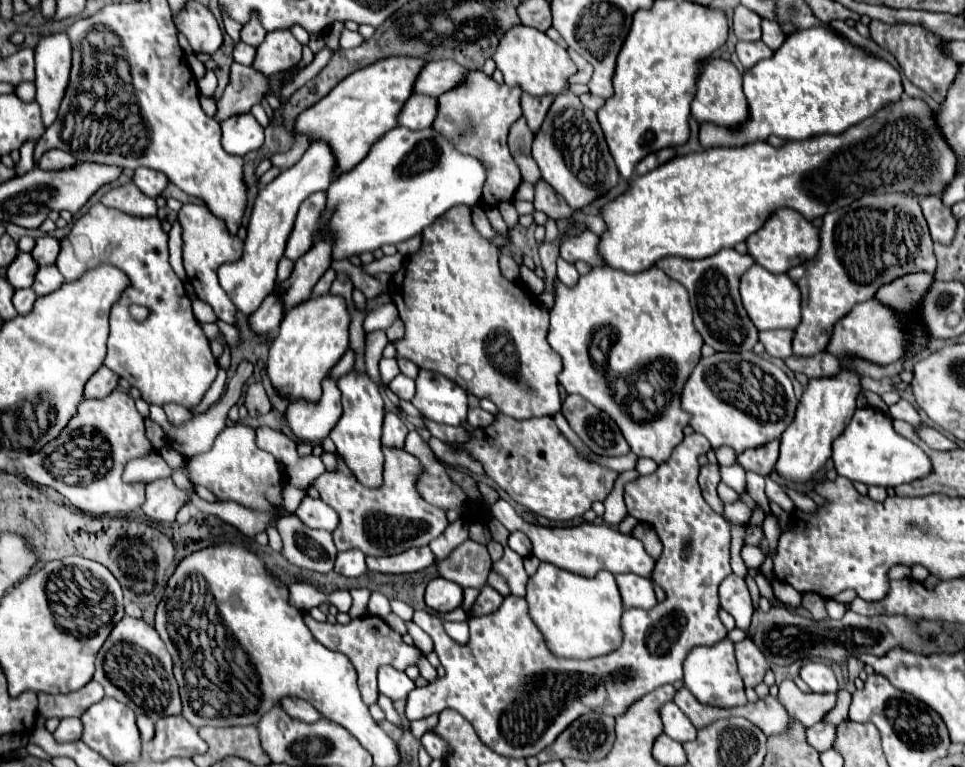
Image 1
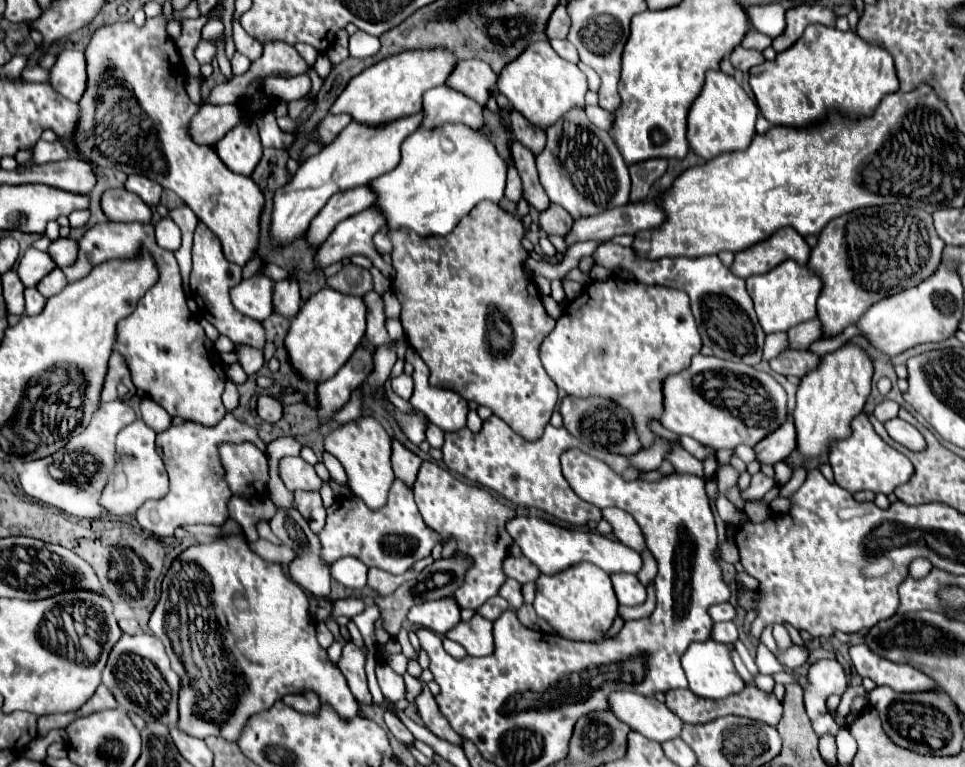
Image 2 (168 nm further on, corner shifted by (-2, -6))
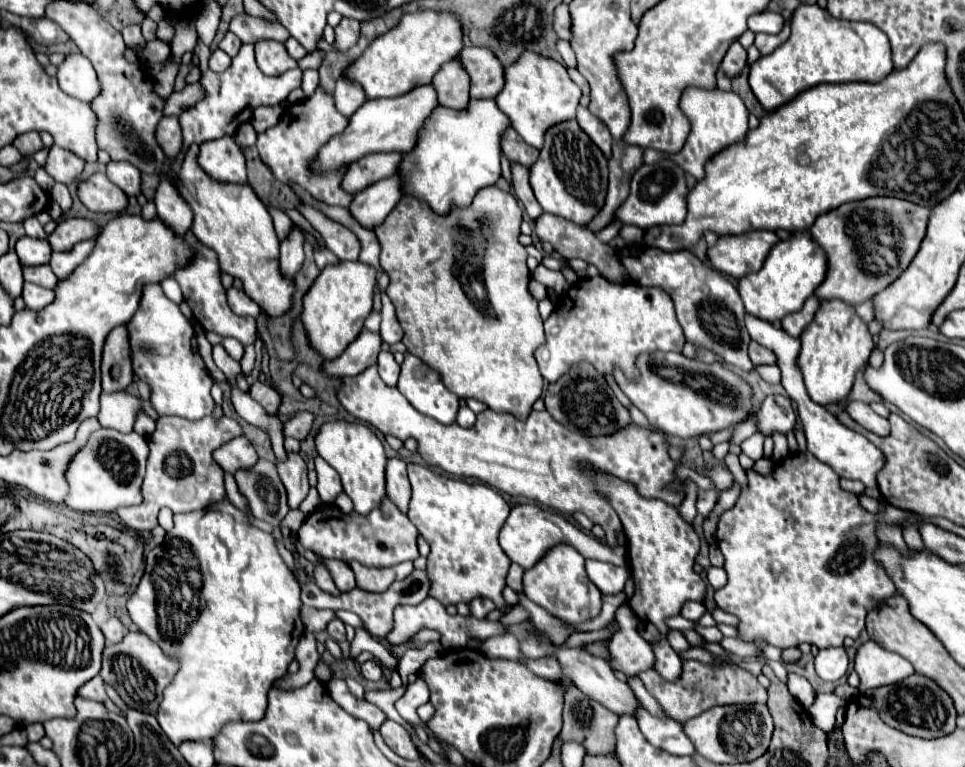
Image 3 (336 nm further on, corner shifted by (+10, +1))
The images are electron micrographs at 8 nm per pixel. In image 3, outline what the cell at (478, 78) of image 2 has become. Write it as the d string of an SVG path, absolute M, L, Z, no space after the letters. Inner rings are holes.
M464 48L460 62L470 74L470 96L494 98L504 88L504 66L488 48Z

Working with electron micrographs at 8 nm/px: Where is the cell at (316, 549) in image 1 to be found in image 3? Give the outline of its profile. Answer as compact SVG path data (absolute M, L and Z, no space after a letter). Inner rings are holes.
M258 458L254 466L240 468L234 476L240 494L248 500L252 516L278 526L290 508L286 502L284 484L276 472L276 464Z

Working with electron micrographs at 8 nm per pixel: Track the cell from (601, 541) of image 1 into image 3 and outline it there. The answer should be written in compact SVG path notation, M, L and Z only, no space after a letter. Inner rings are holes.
M518 504L512 508L508 520L504 522L500 534L498 534L498 542L504 550L504 554L520 564L522 568L532 568L552 546L556 546L556 542L568 542L572 544L582 556L586 558L596 558L602 562L610 562L616 566L628 566L626 560L626 548L618 546L618 548L608 548L604 542L584 534L580 528L576 528L574 524L570 524L566 518L562 518L560 514L552 512L552 510L544 510L538 504Z

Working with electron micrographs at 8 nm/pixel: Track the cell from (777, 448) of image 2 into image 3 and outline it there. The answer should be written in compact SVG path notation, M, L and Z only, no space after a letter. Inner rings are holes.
M768 396L758 410L758 428L764 436L772 436L772 432L788 432L796 424L796 412L792 400L786 396Z

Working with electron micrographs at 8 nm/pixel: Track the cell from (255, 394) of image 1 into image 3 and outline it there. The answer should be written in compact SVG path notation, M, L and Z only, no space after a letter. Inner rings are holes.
M254 382L254 384L250 386L250 396L252 396L258 404L262 404L264 410L268 410L270 414L276 414L278 408L280 408L280 402L282 402L280 394L278 394L272 386L268 386L268 384L264 384L264 382Z

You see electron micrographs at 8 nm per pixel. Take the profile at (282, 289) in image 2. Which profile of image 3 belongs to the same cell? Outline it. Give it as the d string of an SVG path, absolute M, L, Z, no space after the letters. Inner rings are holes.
M300 226L292 228L290 234L280 242L280 266L286 276L296 276L296 272L302 268L304 262L304 230Z

